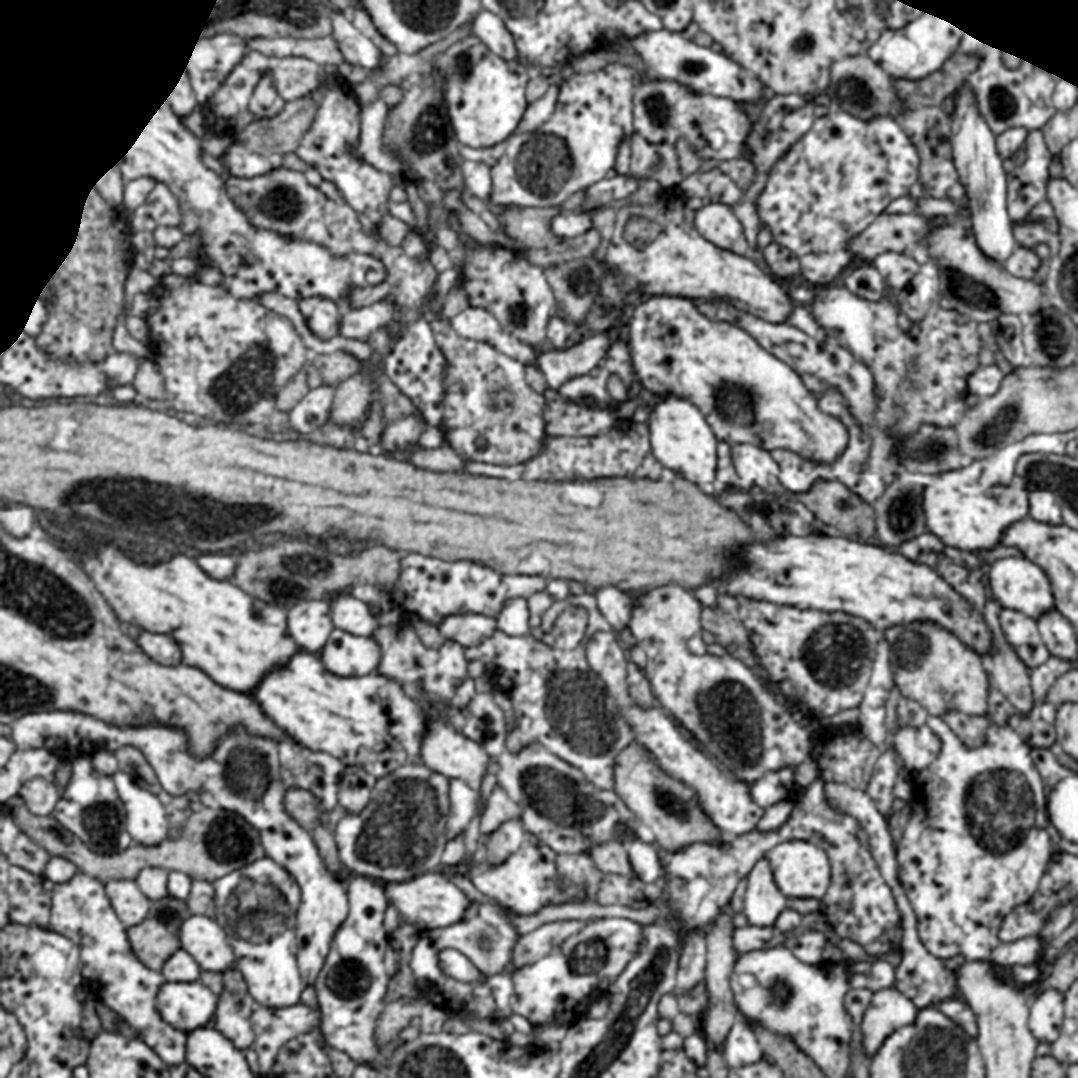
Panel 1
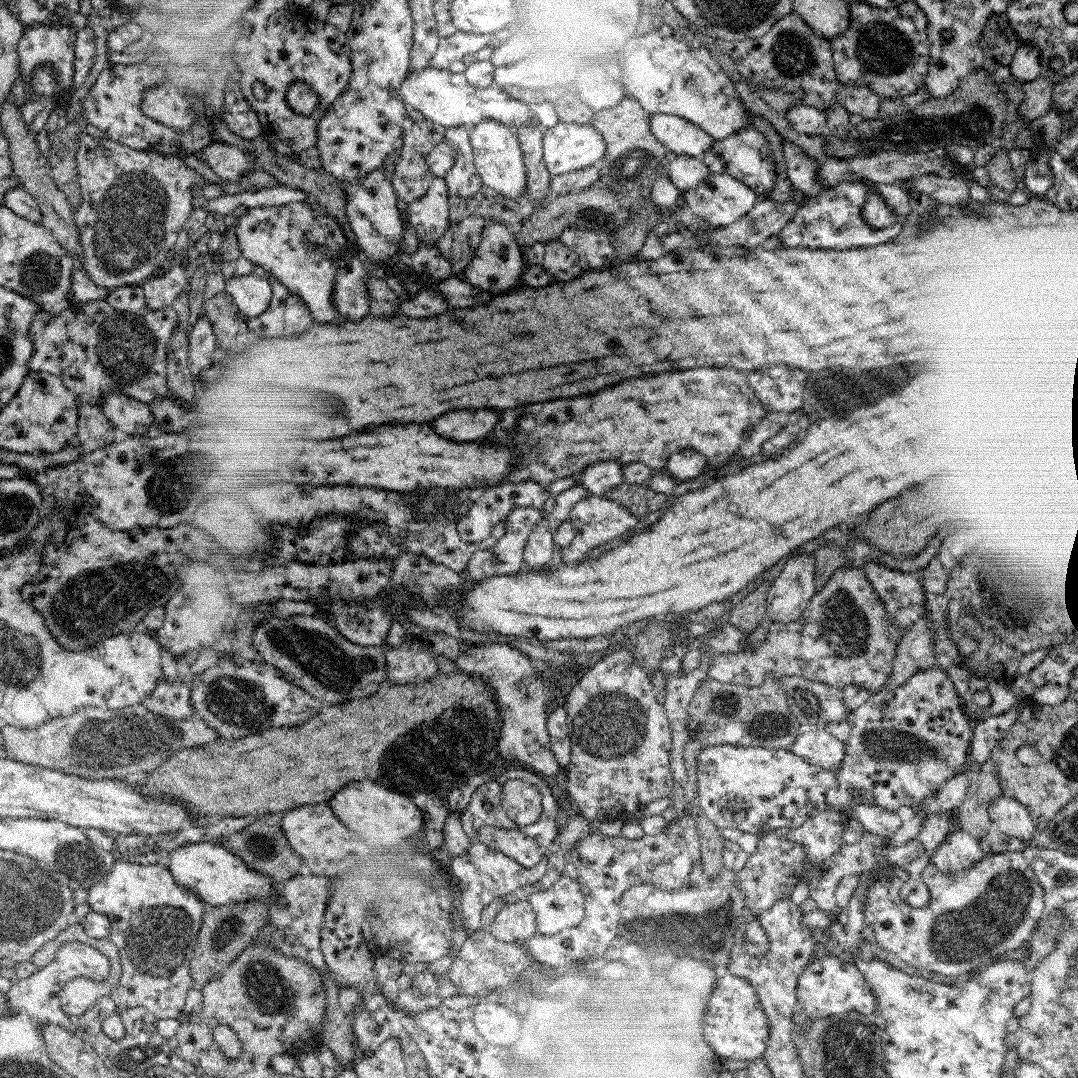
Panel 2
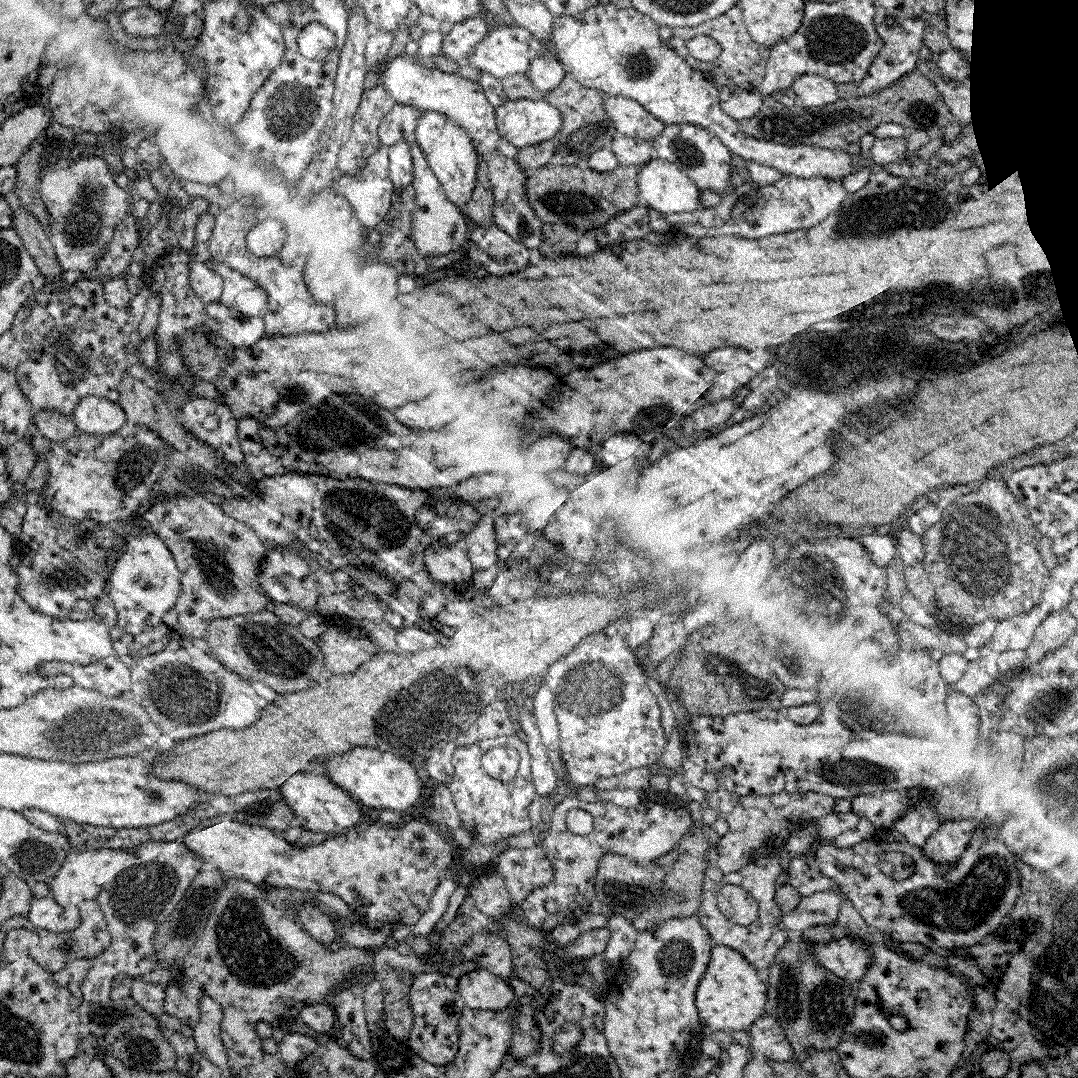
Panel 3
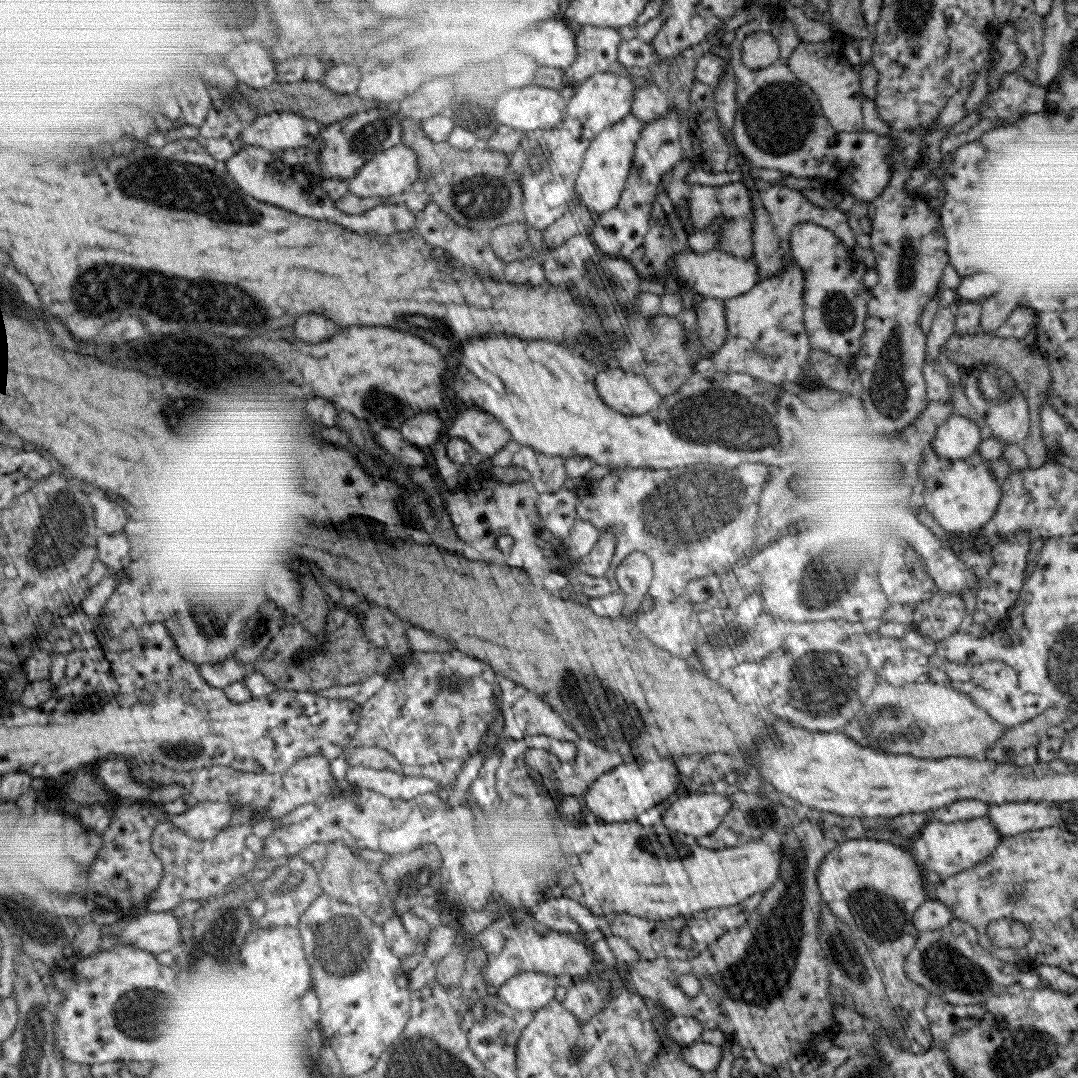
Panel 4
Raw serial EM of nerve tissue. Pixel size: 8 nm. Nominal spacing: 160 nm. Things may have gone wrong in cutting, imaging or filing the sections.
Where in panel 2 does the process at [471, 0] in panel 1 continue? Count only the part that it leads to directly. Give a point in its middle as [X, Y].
[942, 1044]

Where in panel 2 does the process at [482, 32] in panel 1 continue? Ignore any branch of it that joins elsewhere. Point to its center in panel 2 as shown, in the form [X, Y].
[775, 977]

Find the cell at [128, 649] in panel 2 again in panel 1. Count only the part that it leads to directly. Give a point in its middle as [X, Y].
[975, 845]

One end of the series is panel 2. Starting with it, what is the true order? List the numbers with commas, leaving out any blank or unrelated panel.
2, 3, 4, 1

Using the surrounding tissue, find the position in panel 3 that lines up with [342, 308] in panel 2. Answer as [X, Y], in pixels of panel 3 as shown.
[296, 300]

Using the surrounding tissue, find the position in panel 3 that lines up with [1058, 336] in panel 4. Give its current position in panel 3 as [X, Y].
[13, 321]

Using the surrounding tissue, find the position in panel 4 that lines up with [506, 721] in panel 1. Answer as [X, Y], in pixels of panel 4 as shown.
[636, 454]

